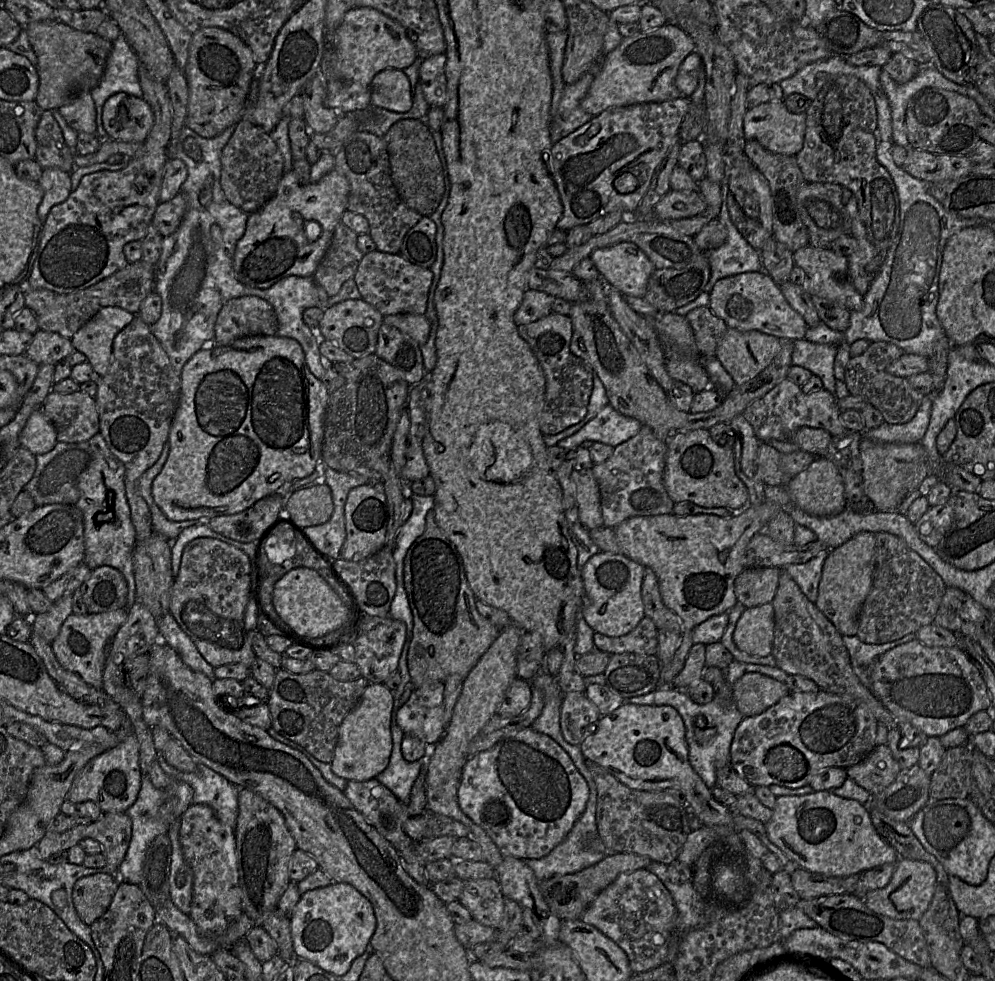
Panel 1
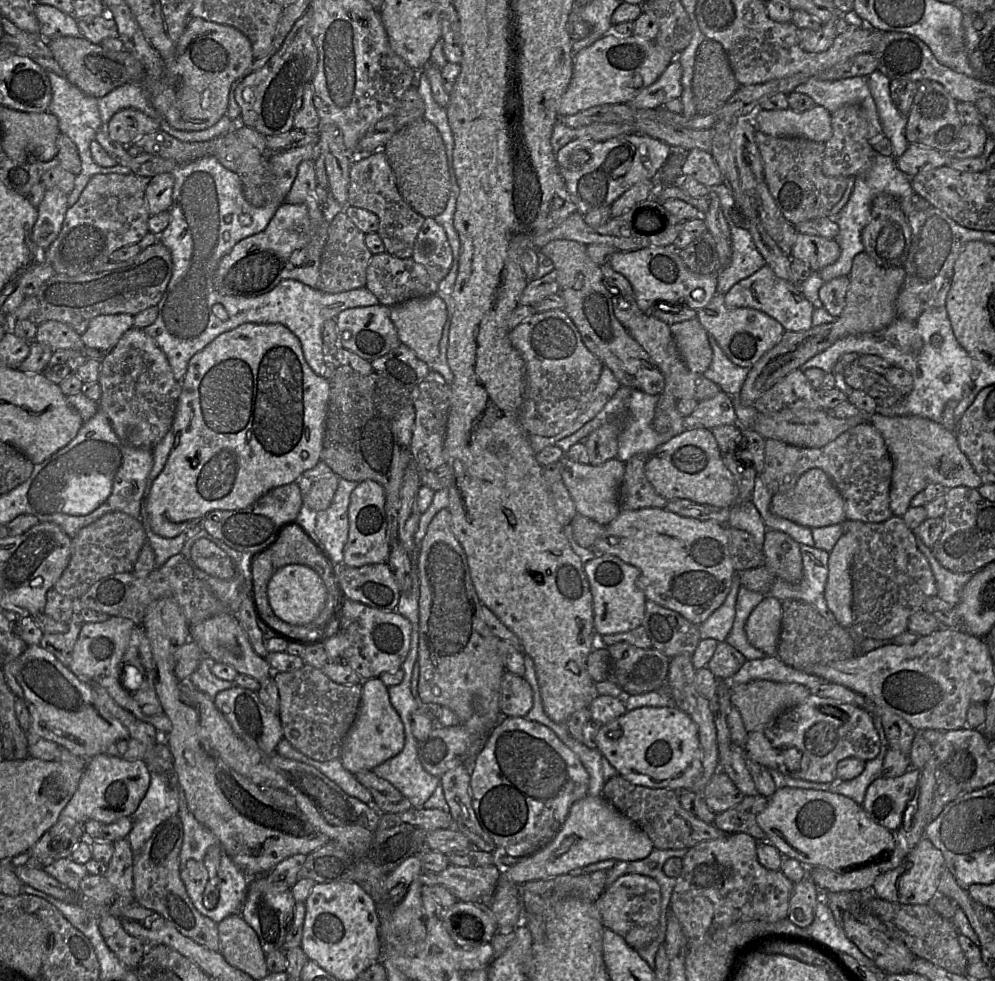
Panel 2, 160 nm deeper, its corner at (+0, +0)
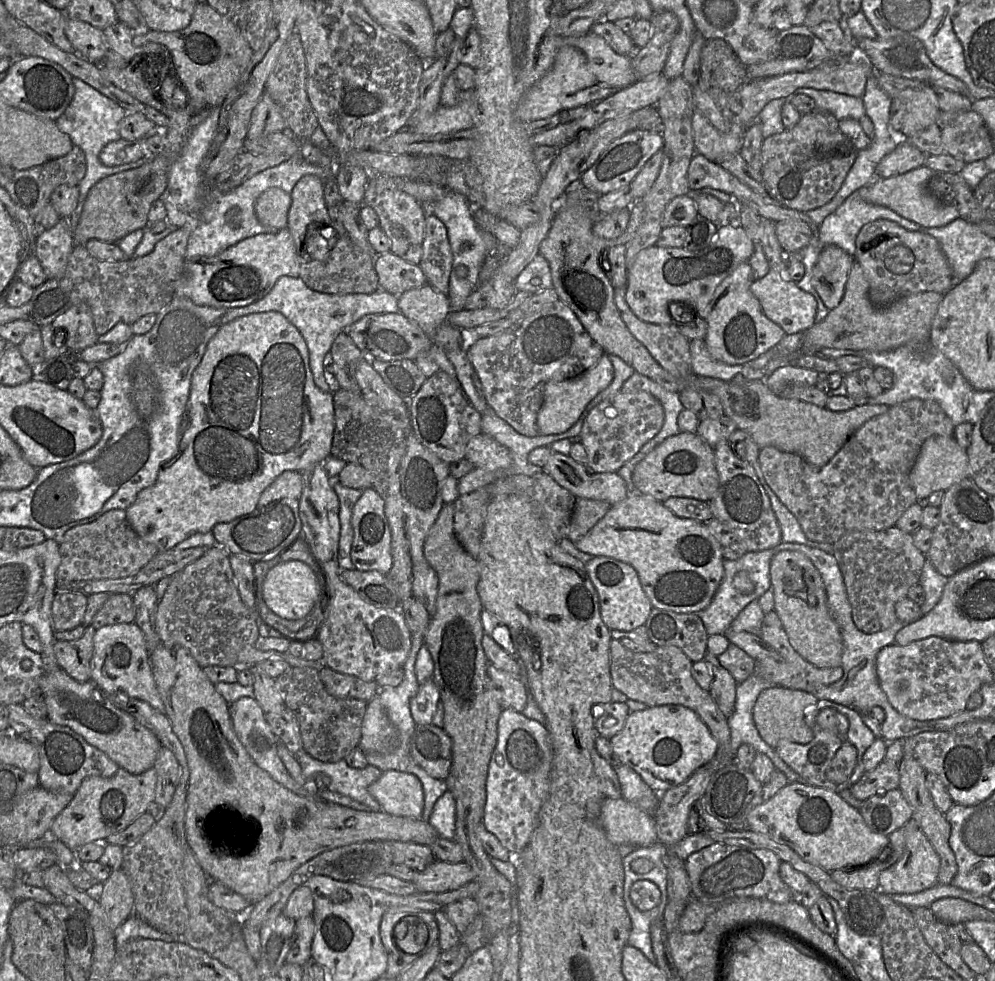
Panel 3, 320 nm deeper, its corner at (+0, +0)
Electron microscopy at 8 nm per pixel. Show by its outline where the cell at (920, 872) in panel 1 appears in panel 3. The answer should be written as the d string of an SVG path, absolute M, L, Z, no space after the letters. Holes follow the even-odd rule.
M911 818L903 827L905 827L906 844L902 856L878 876L879 890L887 895L918 893L934 886L938 879L939 856L918 827L917 821Z

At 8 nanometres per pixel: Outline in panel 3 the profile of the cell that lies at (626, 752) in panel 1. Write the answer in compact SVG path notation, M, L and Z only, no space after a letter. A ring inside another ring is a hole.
M664 704L630 711L623 728L609 741L619 761L638 773L654 792L664 792L684 782L695 769L713 759L718 749L717 740L696 712L680 704Z

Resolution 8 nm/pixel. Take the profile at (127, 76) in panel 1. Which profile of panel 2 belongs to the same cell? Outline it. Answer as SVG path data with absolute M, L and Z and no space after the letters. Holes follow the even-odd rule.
M126 83L98 99L98 108L104 127L116 112L126 108L134 108L150 118L159 119L159 113L149 97L142 87L135 83Z

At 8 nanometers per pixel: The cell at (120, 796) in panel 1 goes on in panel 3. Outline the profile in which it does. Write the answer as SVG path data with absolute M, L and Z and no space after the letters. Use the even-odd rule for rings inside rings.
M120 767L109 777L88 777L81 783L71 802L54 819L48 835L55 836L72 850L91 842L103 842L148 811L154 802L155 788L156 772L153 768L141 774L131 774Z

